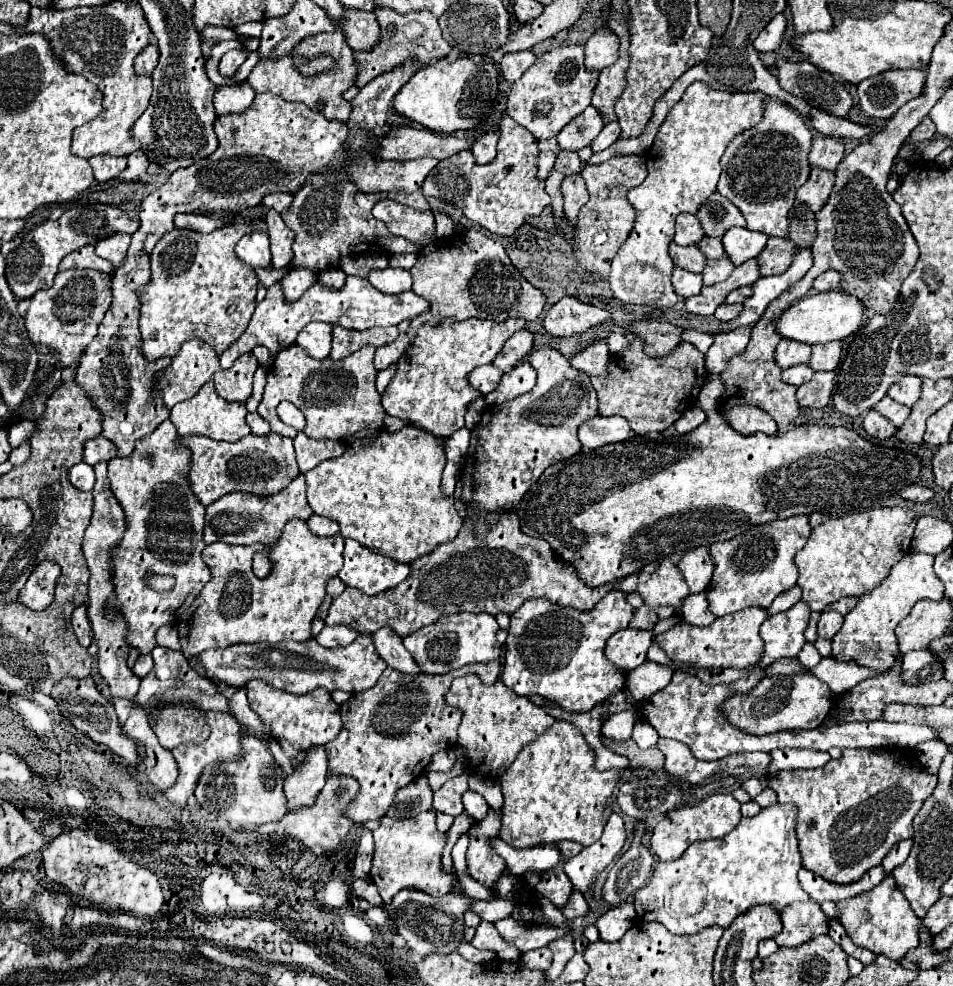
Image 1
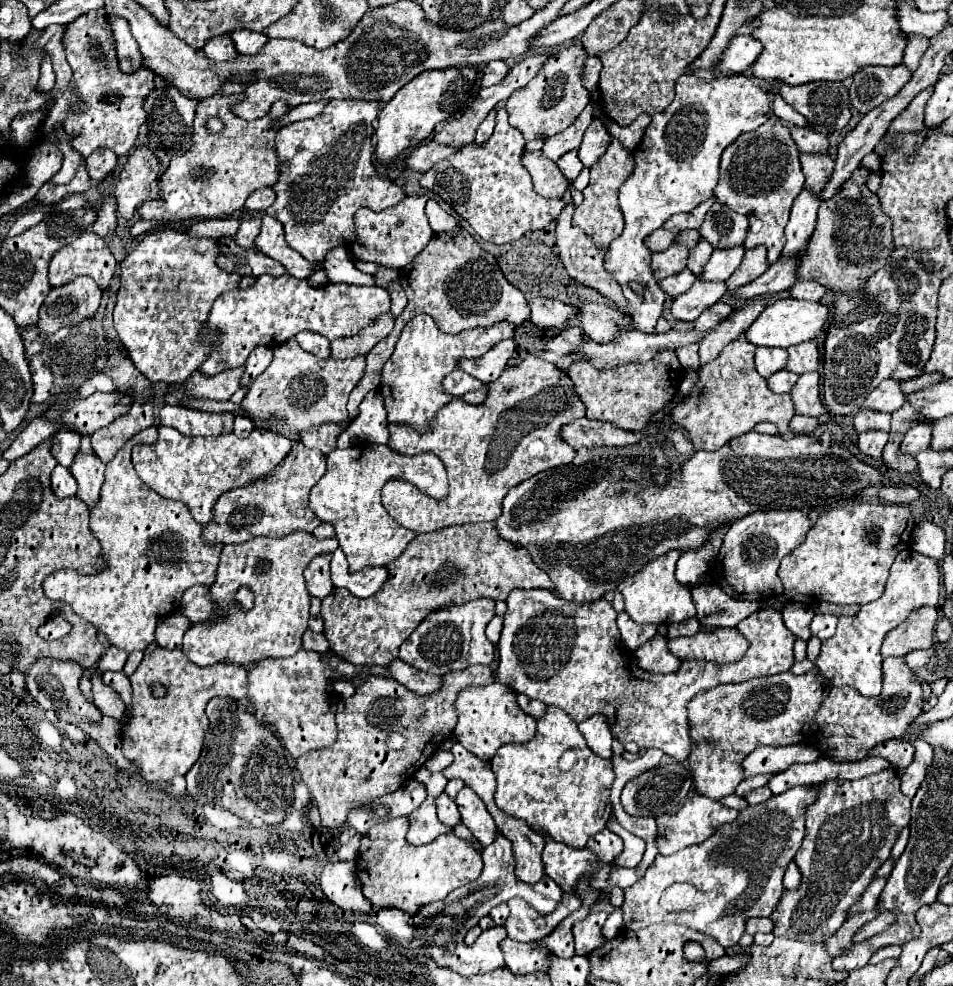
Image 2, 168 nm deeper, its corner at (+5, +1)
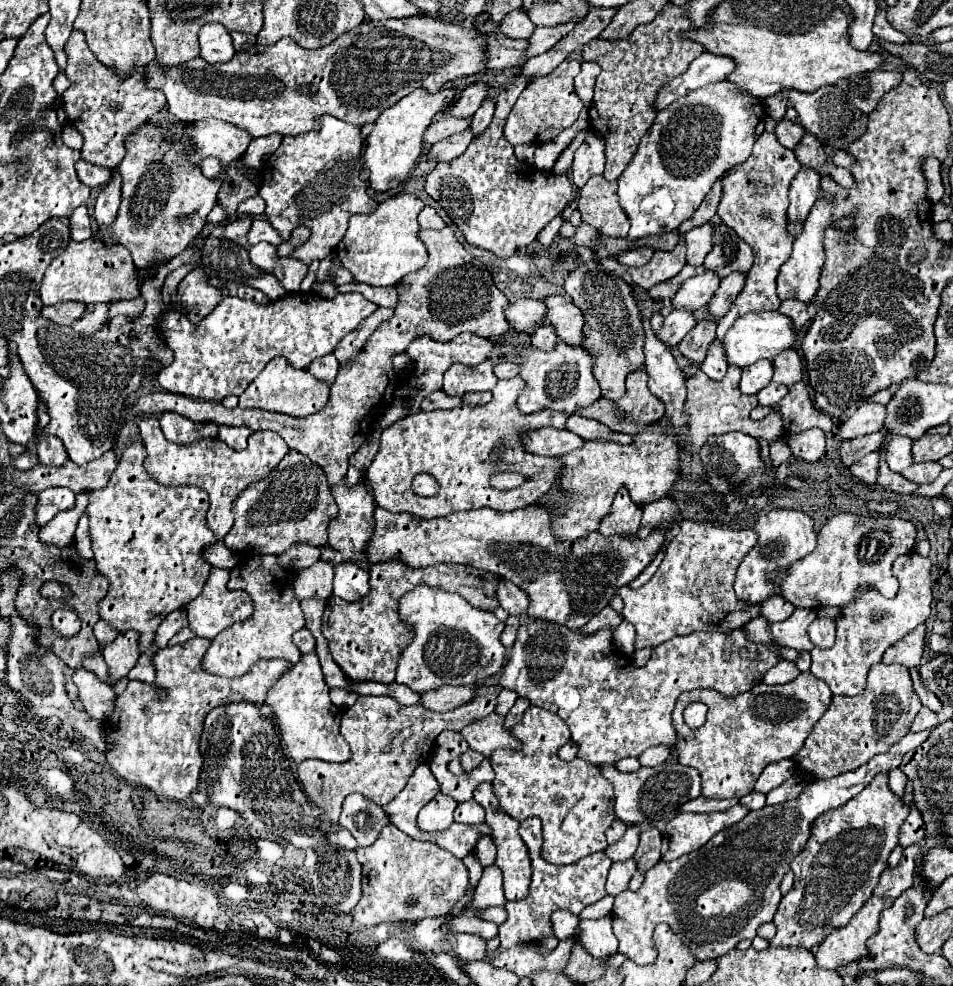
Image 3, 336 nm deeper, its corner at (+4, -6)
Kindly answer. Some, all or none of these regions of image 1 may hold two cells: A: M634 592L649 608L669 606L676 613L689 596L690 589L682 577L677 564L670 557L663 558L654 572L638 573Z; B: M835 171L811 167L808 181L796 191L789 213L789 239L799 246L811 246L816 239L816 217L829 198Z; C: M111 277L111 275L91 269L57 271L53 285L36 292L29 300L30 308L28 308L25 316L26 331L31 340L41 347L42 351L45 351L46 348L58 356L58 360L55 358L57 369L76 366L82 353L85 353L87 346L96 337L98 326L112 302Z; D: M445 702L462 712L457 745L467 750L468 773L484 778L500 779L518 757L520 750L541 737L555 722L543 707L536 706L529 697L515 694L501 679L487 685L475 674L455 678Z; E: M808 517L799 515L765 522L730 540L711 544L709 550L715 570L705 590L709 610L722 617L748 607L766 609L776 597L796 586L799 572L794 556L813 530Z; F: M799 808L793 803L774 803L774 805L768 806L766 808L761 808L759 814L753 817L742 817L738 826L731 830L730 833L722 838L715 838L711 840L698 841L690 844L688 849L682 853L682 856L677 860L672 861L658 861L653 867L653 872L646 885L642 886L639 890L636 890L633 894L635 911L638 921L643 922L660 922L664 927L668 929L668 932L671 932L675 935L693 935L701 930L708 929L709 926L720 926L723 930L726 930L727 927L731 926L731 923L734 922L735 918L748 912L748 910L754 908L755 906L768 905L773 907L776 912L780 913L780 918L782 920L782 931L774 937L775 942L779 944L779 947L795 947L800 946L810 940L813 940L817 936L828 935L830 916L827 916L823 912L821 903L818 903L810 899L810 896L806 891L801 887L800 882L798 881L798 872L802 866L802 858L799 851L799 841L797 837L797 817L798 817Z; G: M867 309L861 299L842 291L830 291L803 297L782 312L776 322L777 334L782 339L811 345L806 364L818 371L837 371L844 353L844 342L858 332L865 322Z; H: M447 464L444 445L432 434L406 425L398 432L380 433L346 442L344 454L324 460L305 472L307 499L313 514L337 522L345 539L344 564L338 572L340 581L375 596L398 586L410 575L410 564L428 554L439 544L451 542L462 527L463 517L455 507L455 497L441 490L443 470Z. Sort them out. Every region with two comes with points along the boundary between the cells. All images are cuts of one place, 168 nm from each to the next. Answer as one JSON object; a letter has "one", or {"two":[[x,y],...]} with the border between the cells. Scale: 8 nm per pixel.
{"A":"one","B":"one","C":"one","D":"one","E":"one","F":{"two":[[810,900],[794,901],[786,905],[779,912]]},"G":{"two":[[843,342],[841,340],[832,340],[811,345]]},"H":{"two":[[345,539],[354,539],[365,547],[377,551],[386,557],[409,565]]}}

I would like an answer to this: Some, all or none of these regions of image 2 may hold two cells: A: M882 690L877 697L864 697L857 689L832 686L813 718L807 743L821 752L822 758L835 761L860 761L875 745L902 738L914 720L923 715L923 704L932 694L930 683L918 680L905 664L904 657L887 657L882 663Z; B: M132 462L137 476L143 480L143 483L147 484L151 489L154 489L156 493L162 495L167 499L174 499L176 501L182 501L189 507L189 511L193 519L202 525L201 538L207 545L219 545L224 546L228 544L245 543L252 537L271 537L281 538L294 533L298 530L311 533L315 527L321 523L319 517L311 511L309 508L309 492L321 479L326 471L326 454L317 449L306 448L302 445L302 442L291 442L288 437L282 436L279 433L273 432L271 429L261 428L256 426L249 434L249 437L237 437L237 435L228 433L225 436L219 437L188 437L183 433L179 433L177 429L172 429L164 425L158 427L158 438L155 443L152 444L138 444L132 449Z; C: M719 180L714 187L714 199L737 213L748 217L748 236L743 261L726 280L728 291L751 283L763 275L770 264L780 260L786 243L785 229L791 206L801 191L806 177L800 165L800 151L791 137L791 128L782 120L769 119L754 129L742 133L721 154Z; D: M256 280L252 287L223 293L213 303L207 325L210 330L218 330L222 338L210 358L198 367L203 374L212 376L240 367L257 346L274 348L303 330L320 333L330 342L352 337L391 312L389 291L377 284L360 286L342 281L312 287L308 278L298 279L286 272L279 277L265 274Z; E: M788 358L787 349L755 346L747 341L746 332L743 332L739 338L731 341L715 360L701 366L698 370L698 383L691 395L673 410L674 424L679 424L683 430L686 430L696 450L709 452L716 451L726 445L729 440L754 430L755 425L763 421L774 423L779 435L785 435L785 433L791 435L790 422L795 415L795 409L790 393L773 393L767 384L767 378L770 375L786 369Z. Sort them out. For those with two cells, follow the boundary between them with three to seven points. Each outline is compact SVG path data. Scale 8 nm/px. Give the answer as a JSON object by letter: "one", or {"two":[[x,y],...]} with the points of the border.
{"A":"one","B":{"two":[[293,442],[287,455],[269,476],[224,492],[212,506],[211,517],[202,526]]},"C":{"two":[[746,249],[762,244],[766,250],[767,260],[770,263]]},"D":"one","E":{"two":[[757,346],[754,353],[754,367],[766,379]]}}

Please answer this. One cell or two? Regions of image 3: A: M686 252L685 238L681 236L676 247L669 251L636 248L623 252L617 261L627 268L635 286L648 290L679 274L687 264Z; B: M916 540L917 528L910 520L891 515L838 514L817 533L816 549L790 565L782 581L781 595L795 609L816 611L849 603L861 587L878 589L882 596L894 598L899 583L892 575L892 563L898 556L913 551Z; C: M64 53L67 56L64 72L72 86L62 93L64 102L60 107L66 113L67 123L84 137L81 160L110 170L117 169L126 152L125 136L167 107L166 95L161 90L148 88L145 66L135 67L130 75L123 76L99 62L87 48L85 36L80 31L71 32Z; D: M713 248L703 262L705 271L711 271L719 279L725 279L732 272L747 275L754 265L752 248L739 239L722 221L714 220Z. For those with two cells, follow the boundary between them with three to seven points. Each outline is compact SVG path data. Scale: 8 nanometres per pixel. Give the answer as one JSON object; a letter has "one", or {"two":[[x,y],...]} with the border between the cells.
{"A":{"two":[[653,251],[649,260],[643,265],[627,268]]},"B":"one","C":"one","D":"one"}

